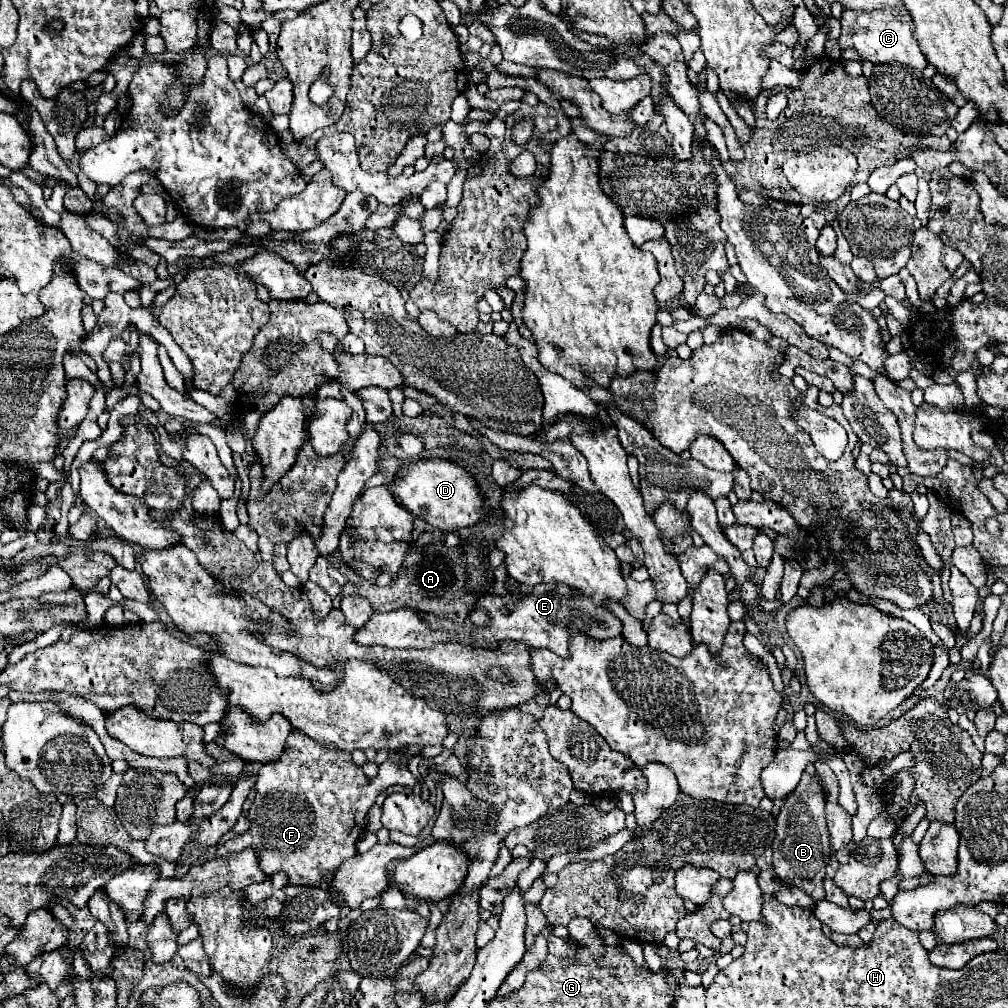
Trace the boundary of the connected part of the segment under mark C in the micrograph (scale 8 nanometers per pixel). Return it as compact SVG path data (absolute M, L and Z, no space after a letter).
M881 8L881 10L847 10L840 19L842 25L839 46L841 50L851 48L863 58L873 64L889 64L899 62L911 70L925 70L929 64L925 54L919 50L919 44L913 36L913 20L905 8Z

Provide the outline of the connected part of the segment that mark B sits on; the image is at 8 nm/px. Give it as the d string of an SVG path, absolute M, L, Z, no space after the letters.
M803 774L795 792L785 800L777 816L777 834L773 840L773 868L781 882L797 886L813 900L823 900L823 878L831 858L831 842L825 826L825 794L817 778Z

